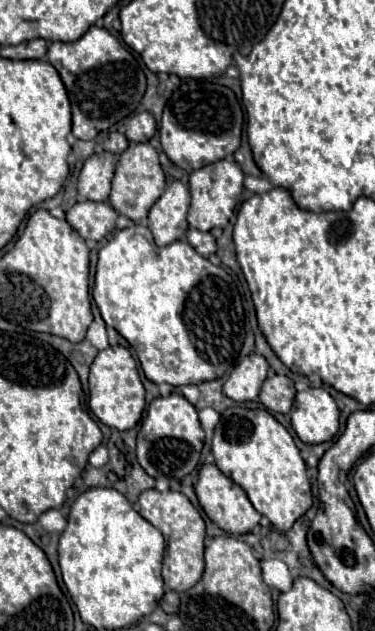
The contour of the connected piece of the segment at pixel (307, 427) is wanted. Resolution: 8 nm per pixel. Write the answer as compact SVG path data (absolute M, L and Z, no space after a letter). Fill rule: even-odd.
M323 388L297 392L291 408L291 426L305 444L327 442L339 430L339 408Z

